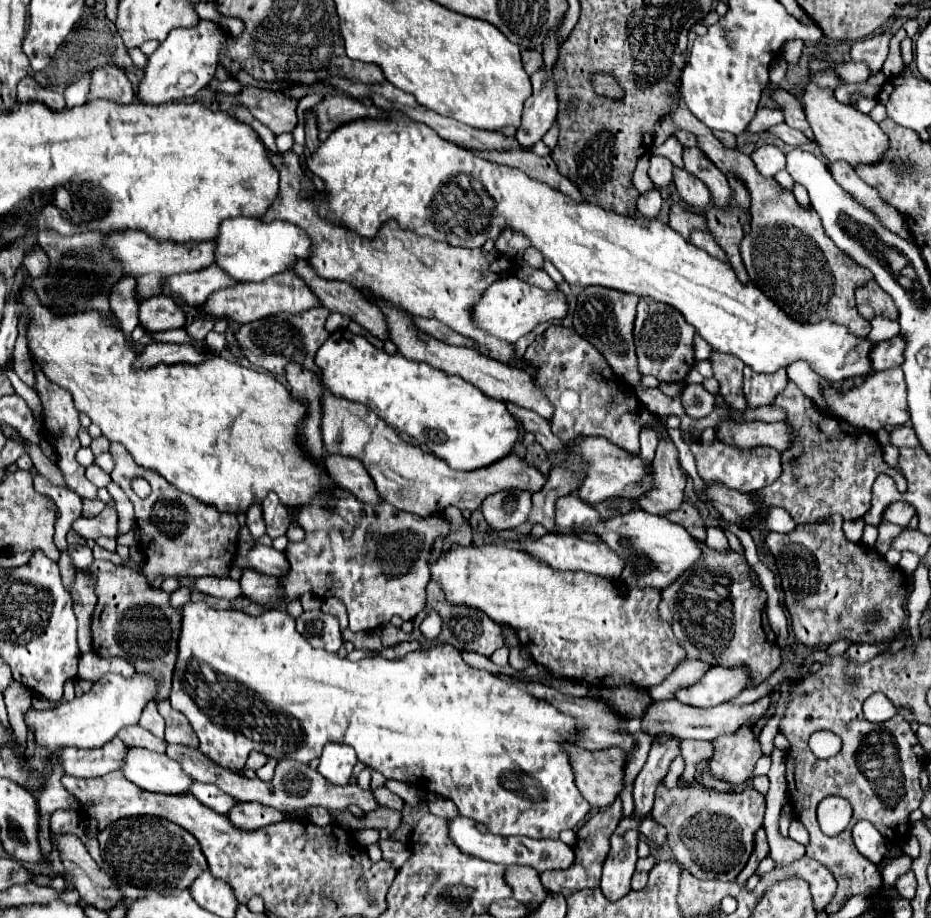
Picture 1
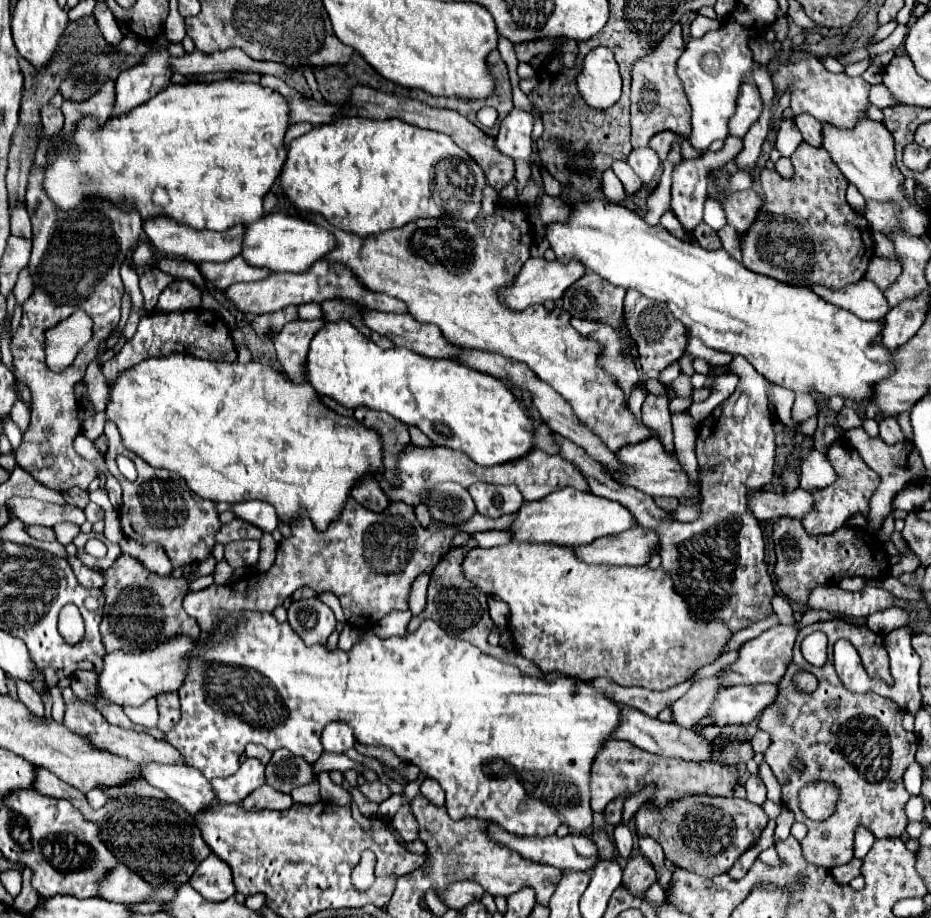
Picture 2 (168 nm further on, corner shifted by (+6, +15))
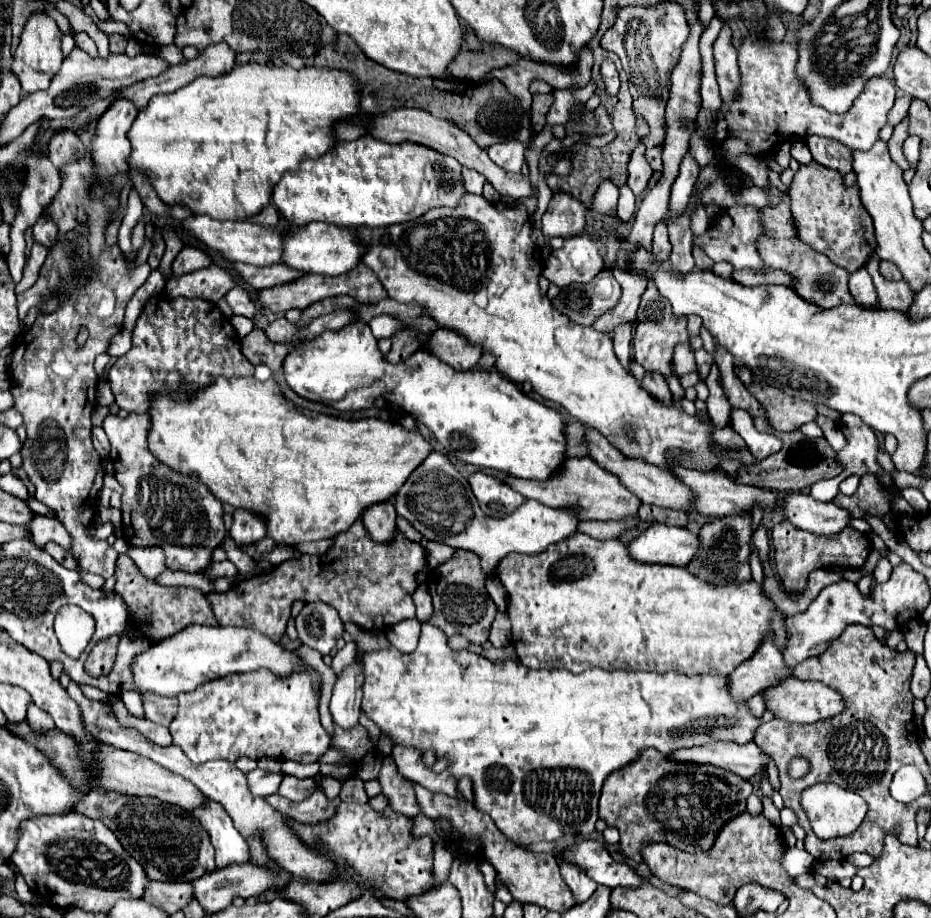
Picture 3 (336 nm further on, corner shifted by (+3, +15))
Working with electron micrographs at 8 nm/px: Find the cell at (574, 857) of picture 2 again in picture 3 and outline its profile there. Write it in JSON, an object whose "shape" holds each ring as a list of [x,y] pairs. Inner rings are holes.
{"shape":[[[583,840],[569,848],[563,854],[565,860],[571,860],[579,864],[589,878],[593,878],[597,884],[607,888],[639,888],[643,886],[643,878],[627,864],[615,862],[603,842],[591,842]]]}

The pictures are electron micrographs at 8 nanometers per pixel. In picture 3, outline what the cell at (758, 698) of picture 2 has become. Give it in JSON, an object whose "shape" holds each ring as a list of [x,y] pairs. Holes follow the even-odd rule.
{"shape":[[[795,678],[791,684],[783,684],[783,688],[773,688],[763,694],[767,698],[767,708],[773,710],[777,718],[797,724],[827,720],[845,710],[843,696],[823,682],[803,682]]]}

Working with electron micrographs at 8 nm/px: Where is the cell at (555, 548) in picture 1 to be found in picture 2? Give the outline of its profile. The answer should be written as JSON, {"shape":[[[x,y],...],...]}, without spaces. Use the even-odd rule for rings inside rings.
{"shape":[[[636,526],[620,536],[596,538],[590,544],[572,546],[578,560],[588,564],[628,564],[642,566],[648,562],[648,552],[658,546],[658,536],[652,530]]]}

